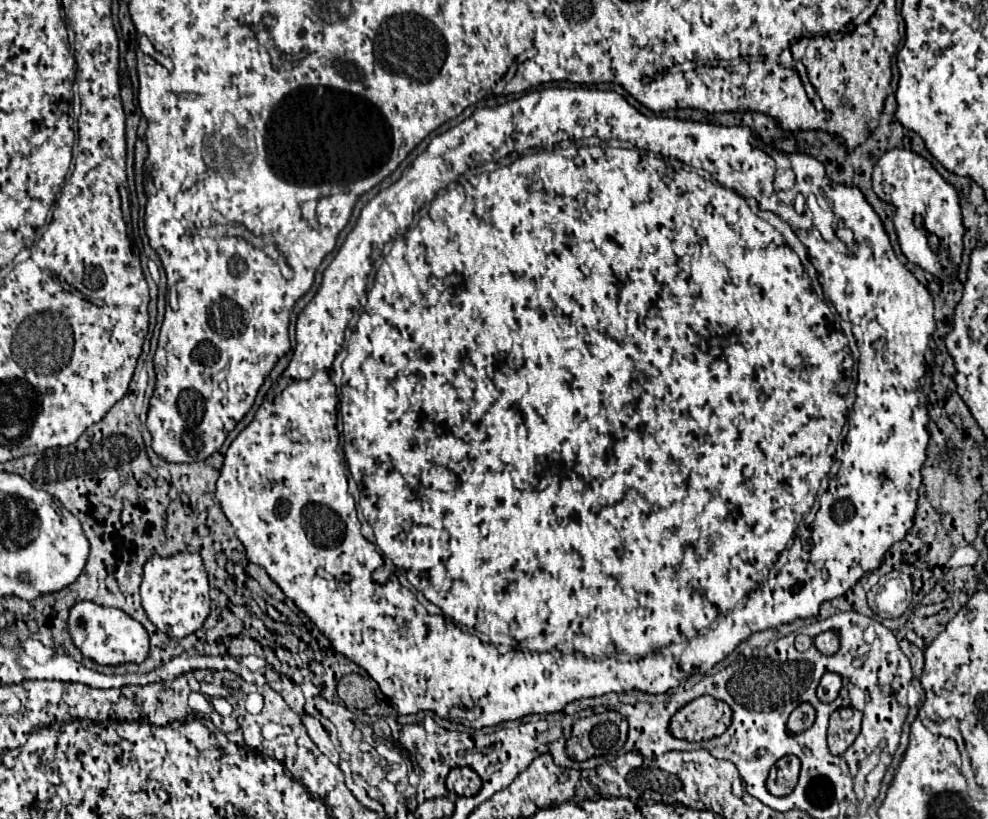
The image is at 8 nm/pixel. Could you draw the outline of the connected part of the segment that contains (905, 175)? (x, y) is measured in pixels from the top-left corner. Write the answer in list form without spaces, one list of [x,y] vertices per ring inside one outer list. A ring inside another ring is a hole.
[[[908,149],[886,151],[874,167],[872,183],[874,193],[896,207],[892,221],[900,239],[902,253],[912,263],[932,275],[942,275],[944,269],[960,263],[964,235],[960,199],[956,189],[934,169],[928,159]],[[916,217],[922,219],[920,225],[916,223]],[[932,241],[936,243],[936,249],[932,249]]]

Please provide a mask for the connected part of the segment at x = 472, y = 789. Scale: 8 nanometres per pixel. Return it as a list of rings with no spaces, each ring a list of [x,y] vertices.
[[[454,767],[448,773],[446,787],[448,787],[450,793],[472,797],[472,795],[476,795],[480,791],[482,781],[480,781],[480,777],[478,777],[478,773],[474,769],[470,769],[470,767]]]

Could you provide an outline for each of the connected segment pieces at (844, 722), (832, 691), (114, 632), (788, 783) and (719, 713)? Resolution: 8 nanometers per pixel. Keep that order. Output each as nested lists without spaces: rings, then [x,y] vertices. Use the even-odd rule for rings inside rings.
[[[836,709],[830,715],[830,725],[828,725],[828,749],[834,755],[842,755],[858,737],[860,733],[860,721],[862,713],[854,709],[854,715],[850,719],[840,717],[840,709]]]
[[[826,673],[818,685],[818,699],[822,703],[832,703],[842,689],[842,677],[836,673]]]
[[[82,601],[70,609],[68,629],[74,639],[74,645],[84,653],[84,657],[94,659],[100,665],[118,665],[118,663],[140,663],[148,655],[148,633],[140,623],[130,619],[120,609],[98,607],[96,603]]]
[[[786,755],[776,761],[776,765],[770,769],[768,775],[768,791],[772,795],[790,795],[798,783],[798,773],[800,773],[800,759],[794,755]]]
[[[710,695],[682,707],[670,721],[670,733],[686,741],[706,741],[722,735],[732,721],[732,709]]]

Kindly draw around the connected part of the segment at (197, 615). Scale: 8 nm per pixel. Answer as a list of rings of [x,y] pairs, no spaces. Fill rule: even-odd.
[[[176,553],[172,557],[152,555],[144,565],[142,585],[140,585],[142,607],[148,619],[164,631],[172,639],[182,639],[196,629],[202,627],[210,613],[210,597],[208,597],[208,577],[199,553]],[[180,587],[180,589],[178,589]],[[182,587],[188,587],[188,601],[182,601]],[[202,591],[202,593],[200,593]]]

